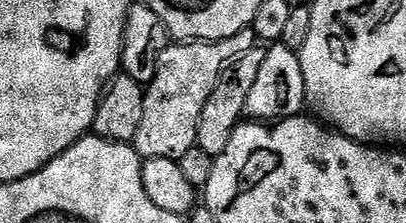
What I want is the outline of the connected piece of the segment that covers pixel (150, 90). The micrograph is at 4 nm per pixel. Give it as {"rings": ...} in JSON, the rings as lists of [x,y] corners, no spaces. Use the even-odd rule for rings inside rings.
{"rings":[[[250,28],[220,42],[179,42],[168,45],[167,50],[161,52],[157,76],[146,83],[143,92],[145,112],[133,143],[140,158],[177,160],[185,156],[185,152],[197,144],[197,128],[201,124],[205,100],[213,96],[213,88],[217,88],[225,67],[255,45],[255,32]]]}

